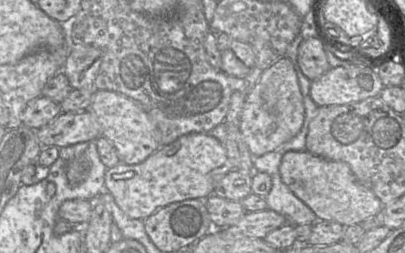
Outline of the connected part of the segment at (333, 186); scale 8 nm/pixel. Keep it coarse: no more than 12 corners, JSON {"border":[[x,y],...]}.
{"border":[[306,149],[282,181],[319,220],[350,226],[383,208],[345,162]]}

